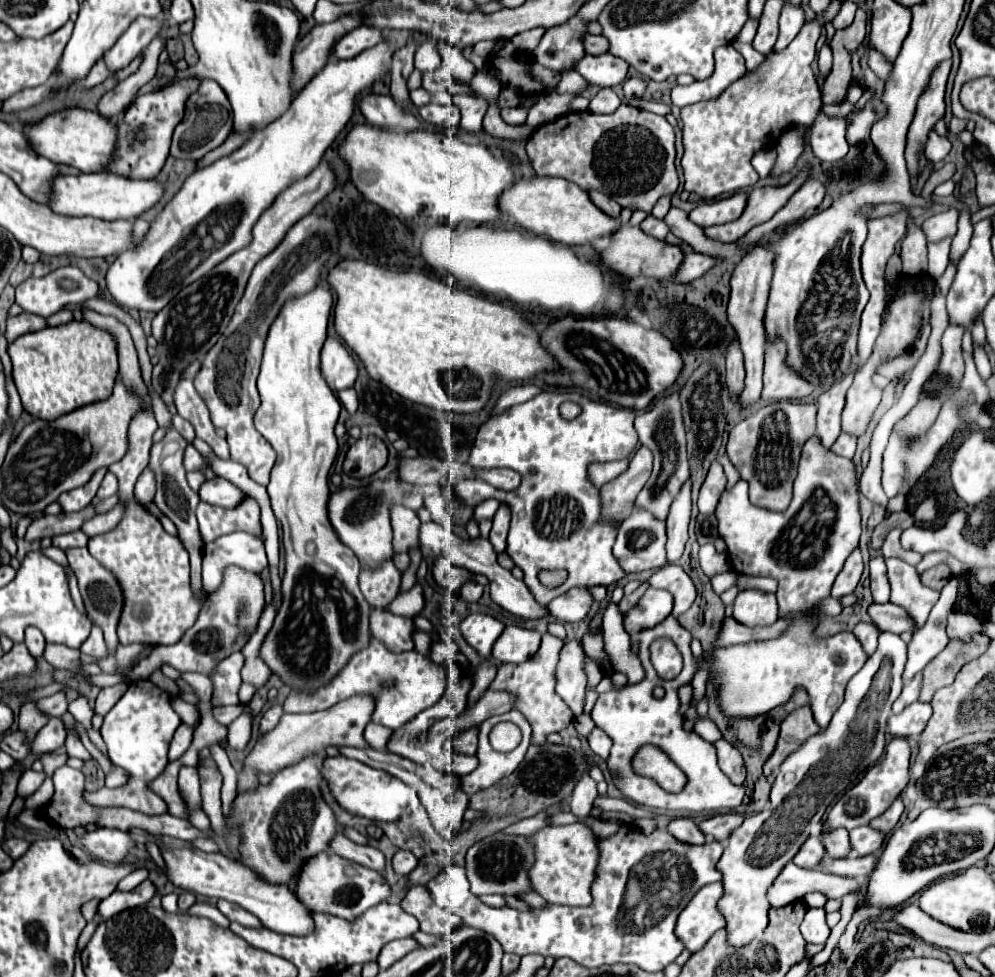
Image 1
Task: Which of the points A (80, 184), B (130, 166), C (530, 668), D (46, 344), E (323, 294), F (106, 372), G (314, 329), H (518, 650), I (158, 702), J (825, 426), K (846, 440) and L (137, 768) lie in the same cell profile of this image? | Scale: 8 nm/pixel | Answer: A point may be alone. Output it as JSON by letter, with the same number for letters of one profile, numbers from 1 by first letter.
{"A":1,"B":2,"C":3,"D":4,"E":5,"F":4,"G":5,"H":6,"I":7,"J":8,"K":9,"L":7}

